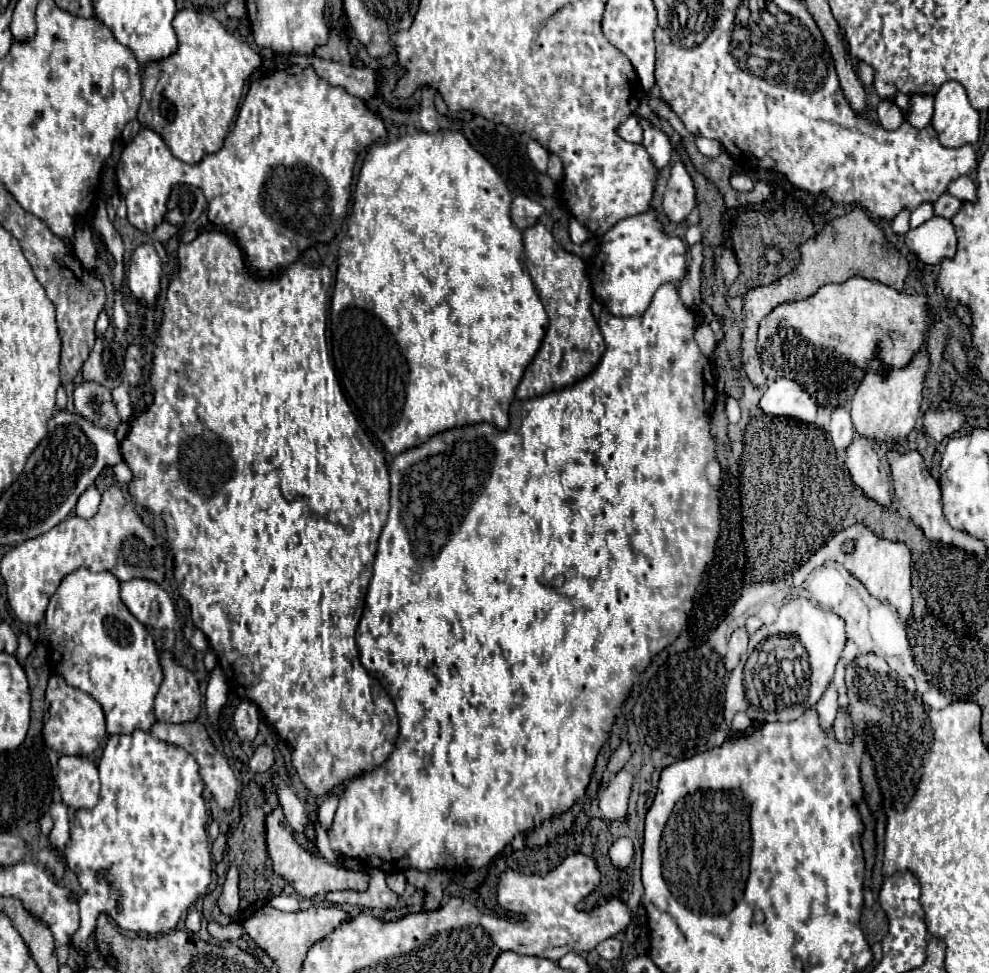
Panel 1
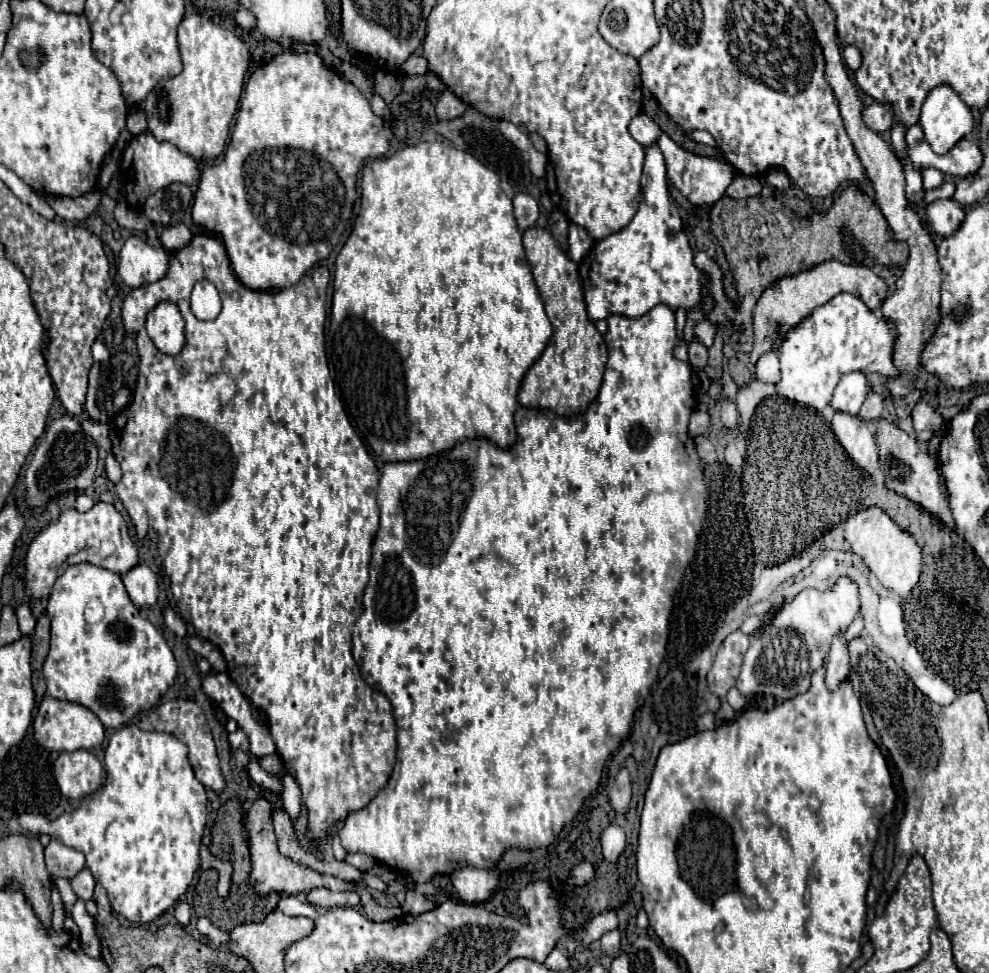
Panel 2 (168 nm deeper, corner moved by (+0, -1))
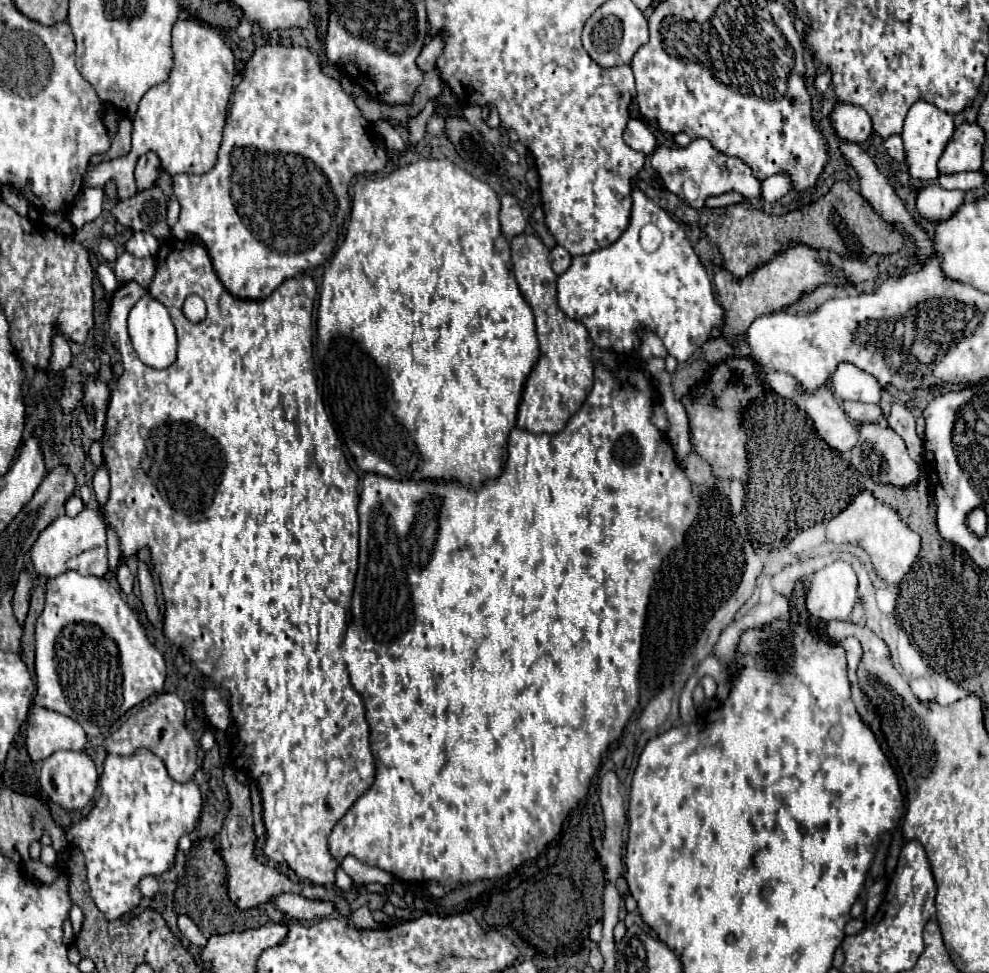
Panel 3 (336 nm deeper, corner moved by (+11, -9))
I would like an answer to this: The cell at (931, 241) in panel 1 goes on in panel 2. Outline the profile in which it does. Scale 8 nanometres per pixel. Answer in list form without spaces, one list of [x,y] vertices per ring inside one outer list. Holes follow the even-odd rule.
[[[936,200],[926,208],[926,224],[934,236],[948,238],[964,220],[964,210],[952,200]]]

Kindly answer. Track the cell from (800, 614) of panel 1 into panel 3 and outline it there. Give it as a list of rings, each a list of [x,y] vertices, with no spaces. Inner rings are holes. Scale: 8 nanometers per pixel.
[[[835,560],[819,570],[811,578],[805,602],[811,618],[823,622],[849,620],[857,602],[857,576],[851,564]]]

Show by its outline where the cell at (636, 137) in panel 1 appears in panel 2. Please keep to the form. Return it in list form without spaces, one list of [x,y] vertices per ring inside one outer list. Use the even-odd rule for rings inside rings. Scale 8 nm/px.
[[[646,114],[634,116],[634,120],[630,122],[628,130],[630,130],[630,136],[632,136],[638,144],[642,144],[642,146],[654,144],[654,142],[658,140],[658,136],[660,136],[660,128],[658,128],[656,122],[654,122],[652,118],[648,118]]]

